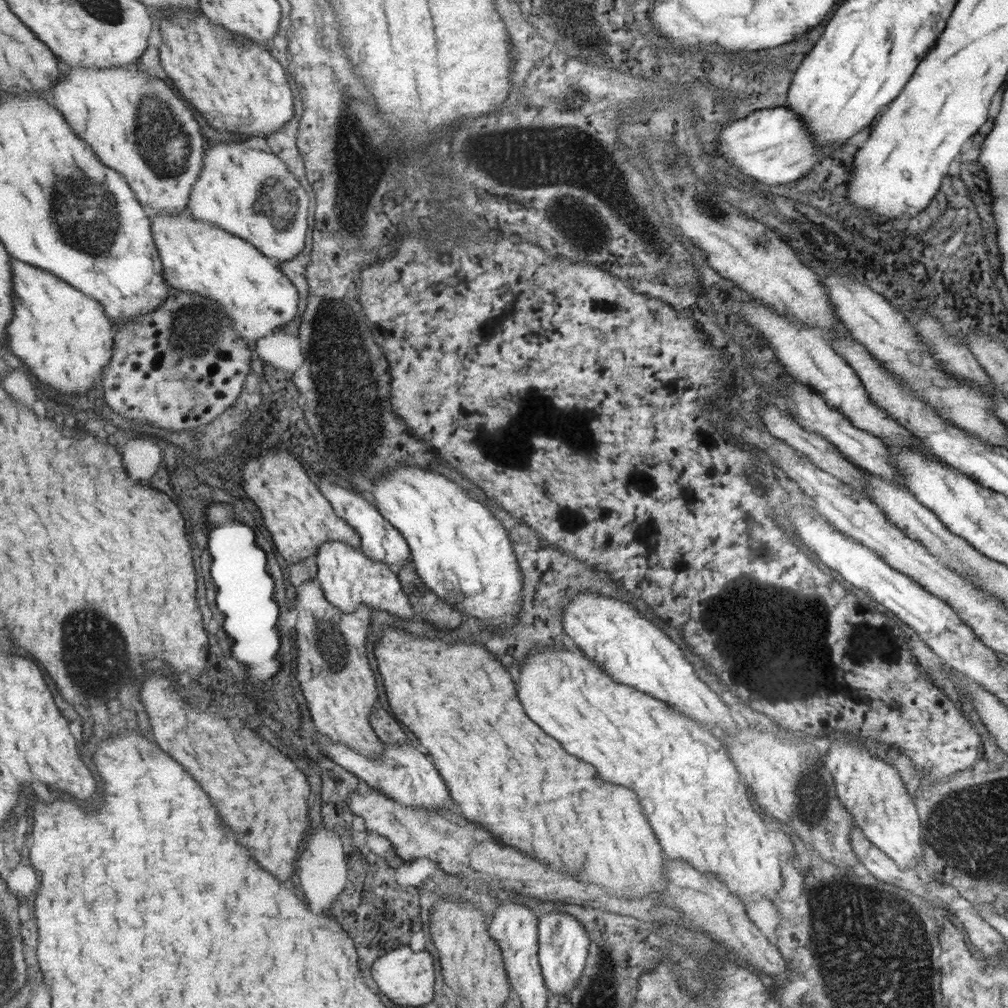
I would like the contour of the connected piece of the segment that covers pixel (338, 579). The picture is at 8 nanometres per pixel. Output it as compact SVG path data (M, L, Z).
M344 541L328 542L318 552L319 581L326 591L329 600L342 608L342 612L350 614L354 609L368 605L370 610L386 610L403 619L410 618L412 605L401 585L400 575L388 564L371 559L361 548L353 547Z

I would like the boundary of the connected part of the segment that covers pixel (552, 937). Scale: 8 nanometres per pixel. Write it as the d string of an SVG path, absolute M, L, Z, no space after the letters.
M550 911L540 917L538 926L538 944L540 944L540 966L551 994L562 995L562 992L573 992L578 986L582 970L586 970L589 958L590 936L570 913Z

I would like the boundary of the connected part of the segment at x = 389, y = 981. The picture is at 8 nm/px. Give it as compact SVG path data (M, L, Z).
M408 946L387 952L376 959L372 978L386 997L402 1007L425 1007L434 998L434 962L428 951L412 952Z

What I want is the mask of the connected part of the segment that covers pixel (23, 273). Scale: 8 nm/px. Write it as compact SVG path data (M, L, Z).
M13 257L12 261L16 275L15 296L18 296L18 318L14 318L14 326L10 326L10 336L12 336L10 344L14 354L24 358L28 366L54 388L68 394L88 392L94 384L102 382L105 370L113 364L114 353L117 352L117 330L115 323L106 313L106 307L96 298L49 270L38 268L16 257Z

